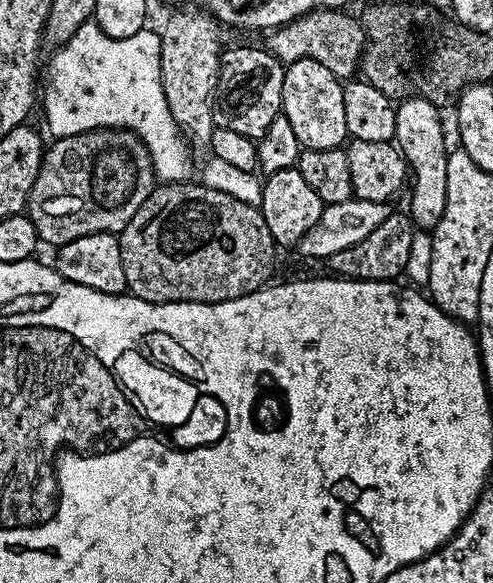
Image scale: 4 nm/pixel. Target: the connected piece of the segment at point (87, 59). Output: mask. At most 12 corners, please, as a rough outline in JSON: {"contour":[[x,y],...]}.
{"contour":[[88,20],[41,98],[52,139],[130,130],[156,179],[192,177],[161,40]]}

